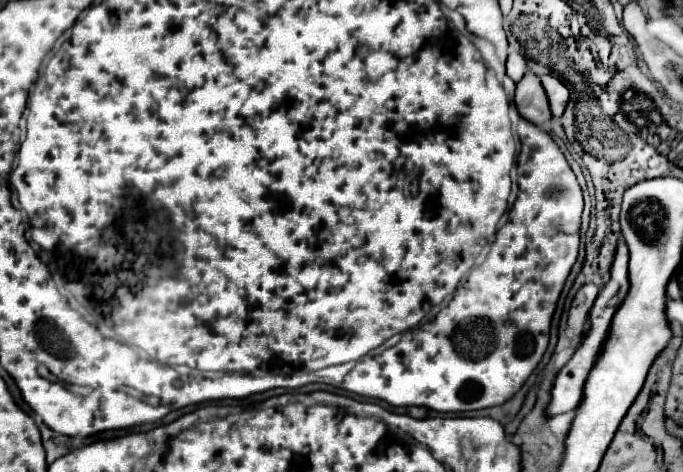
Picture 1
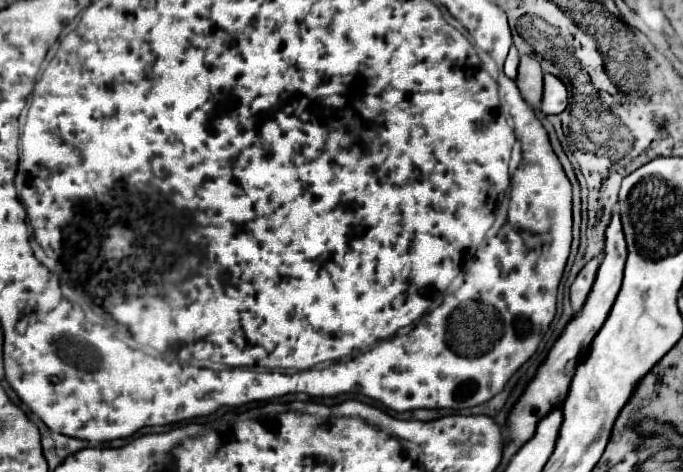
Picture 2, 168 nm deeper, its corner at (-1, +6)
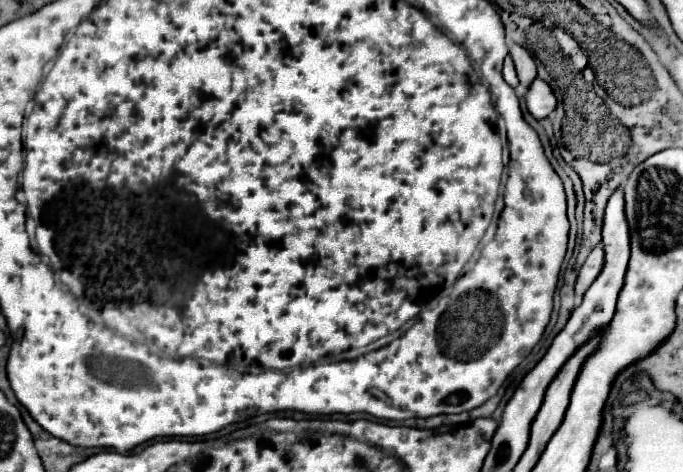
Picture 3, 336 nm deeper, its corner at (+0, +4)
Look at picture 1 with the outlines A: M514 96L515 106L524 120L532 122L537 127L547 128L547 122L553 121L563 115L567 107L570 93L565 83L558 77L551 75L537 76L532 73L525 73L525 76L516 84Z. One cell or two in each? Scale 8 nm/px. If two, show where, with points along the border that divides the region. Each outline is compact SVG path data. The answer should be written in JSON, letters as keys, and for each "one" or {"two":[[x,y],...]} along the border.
{"A":{"two":[[540,77],[540,83],[548,99],[549,111],[555,118]]}}

